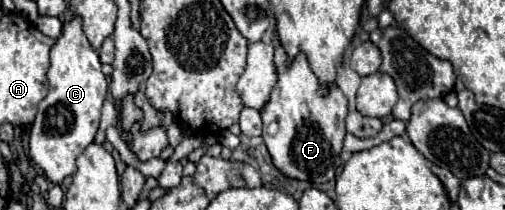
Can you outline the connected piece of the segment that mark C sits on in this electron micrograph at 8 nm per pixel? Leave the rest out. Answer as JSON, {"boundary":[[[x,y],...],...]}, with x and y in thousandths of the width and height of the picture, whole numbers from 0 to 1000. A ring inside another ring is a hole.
{"boundary":[[[158,81],[123,110],[123,157],[99,233],[95,452],[79,481],[59,614],[59,757],[87,814],[95,862],[123,871],[150,814],[150,748],[186,671],[198,595],[198,519],[210,471],[210,367],[190,233],[178,224],[162,148]]]}

